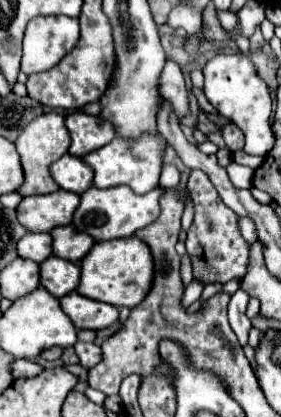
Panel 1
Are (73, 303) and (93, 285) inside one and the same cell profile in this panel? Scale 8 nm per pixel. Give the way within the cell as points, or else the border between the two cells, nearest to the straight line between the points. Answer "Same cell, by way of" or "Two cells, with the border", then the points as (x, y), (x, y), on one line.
Two cells, with the border (76, 291), (87, 298), (106, 302), (119, 309)

